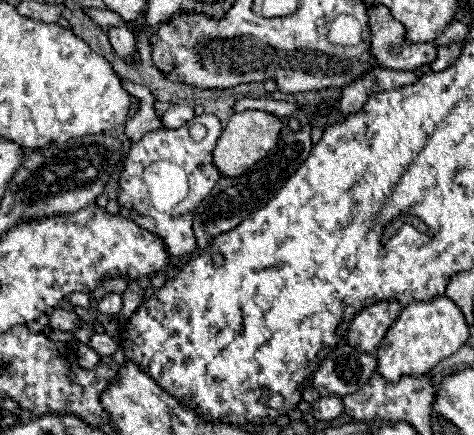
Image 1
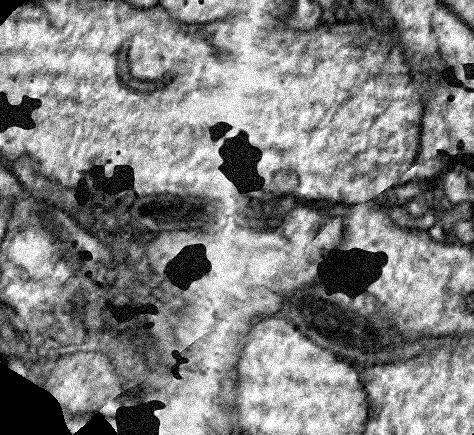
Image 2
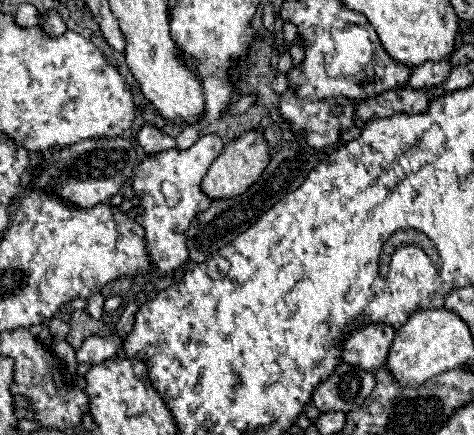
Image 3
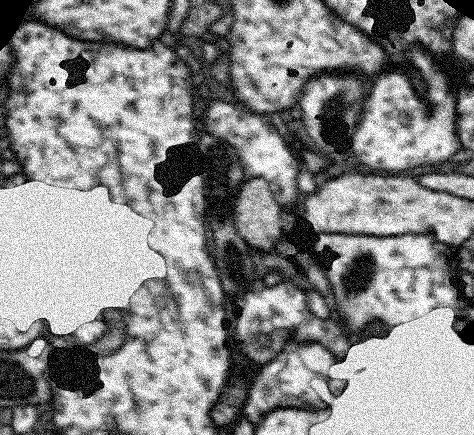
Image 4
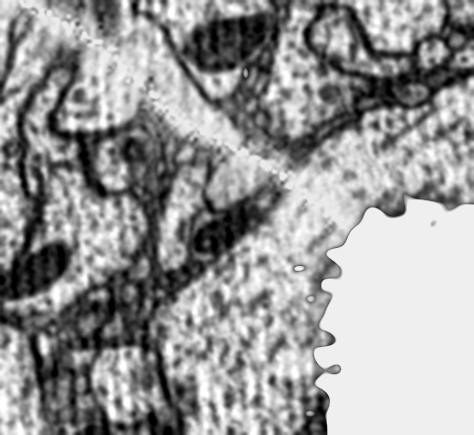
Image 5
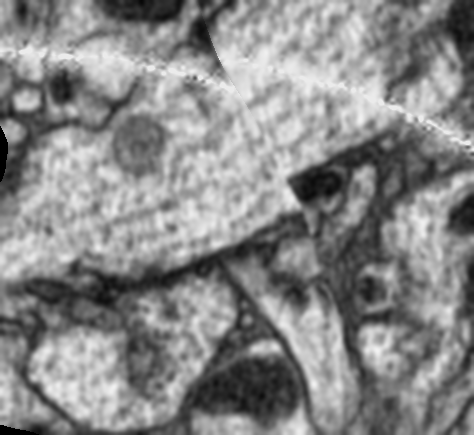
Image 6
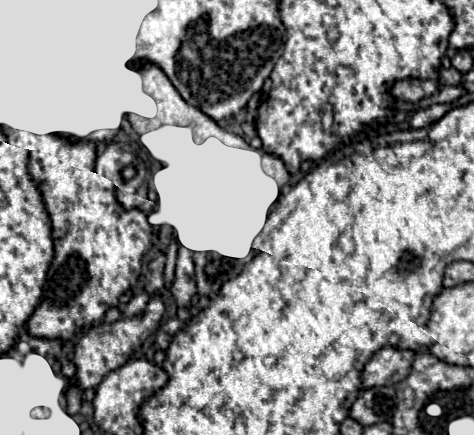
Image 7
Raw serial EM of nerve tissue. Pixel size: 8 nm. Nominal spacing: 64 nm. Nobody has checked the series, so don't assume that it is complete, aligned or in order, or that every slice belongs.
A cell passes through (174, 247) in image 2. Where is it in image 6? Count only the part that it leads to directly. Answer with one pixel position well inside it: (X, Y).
(302, 259)

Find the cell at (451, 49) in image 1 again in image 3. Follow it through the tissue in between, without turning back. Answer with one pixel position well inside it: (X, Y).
(462, 77)

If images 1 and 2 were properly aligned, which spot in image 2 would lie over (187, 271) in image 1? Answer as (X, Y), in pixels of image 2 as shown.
(317, 194)

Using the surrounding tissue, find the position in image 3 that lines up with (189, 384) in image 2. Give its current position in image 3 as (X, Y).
(150, 33)

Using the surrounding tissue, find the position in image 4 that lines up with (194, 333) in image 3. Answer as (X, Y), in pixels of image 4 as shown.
(141, 104)

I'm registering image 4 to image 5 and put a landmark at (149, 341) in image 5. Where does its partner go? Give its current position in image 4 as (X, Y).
(160, 50)

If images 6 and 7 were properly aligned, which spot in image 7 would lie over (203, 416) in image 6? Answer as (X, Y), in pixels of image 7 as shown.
(260, 24)

